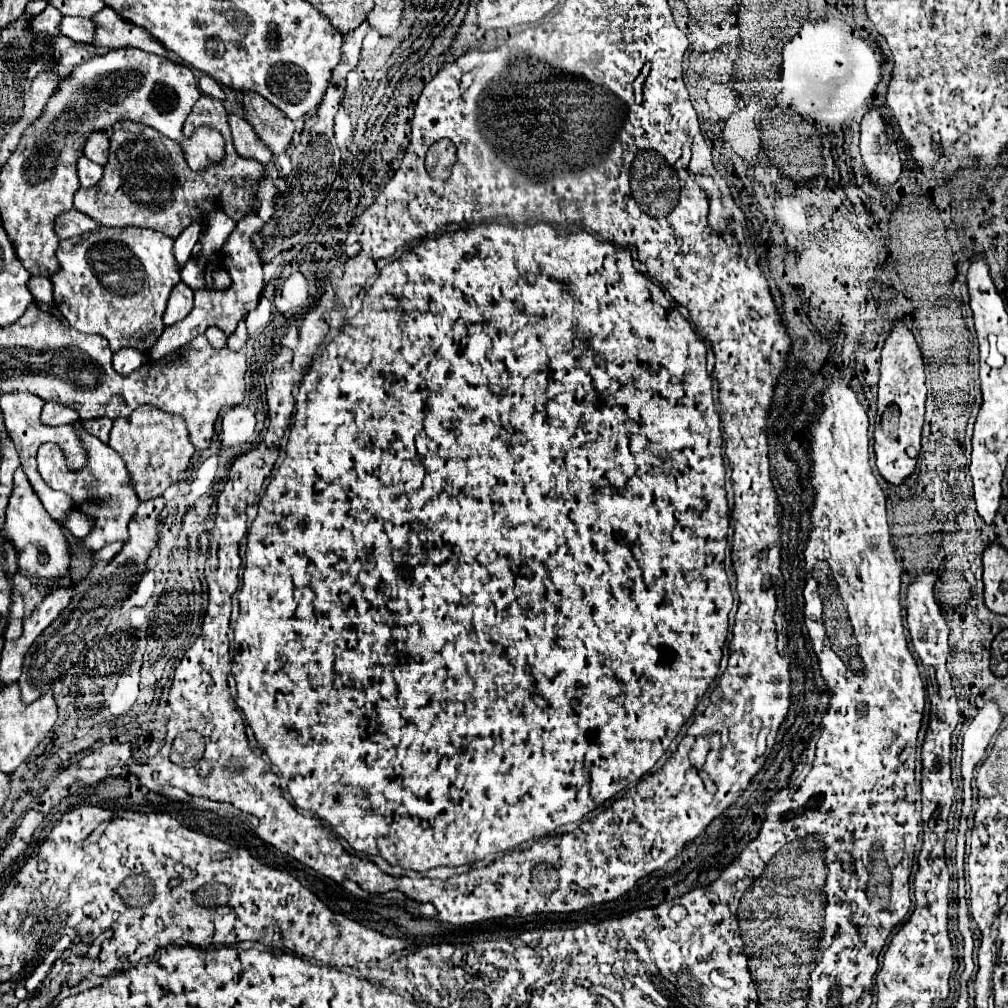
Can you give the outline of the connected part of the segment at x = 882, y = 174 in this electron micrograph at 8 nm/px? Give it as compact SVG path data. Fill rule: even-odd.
M869 109L861 121L861 157L869 177L883 187L895 183L901 173L901 159L895 139L887 133L877 109Z

